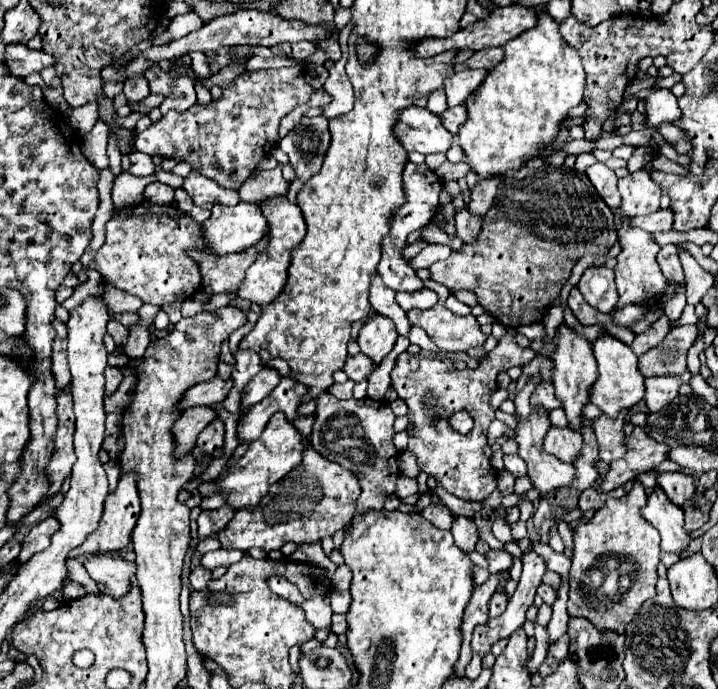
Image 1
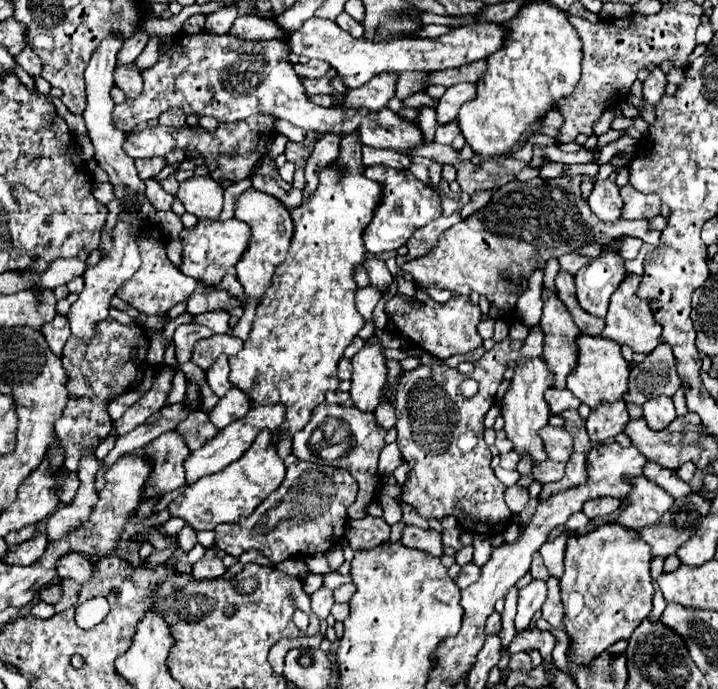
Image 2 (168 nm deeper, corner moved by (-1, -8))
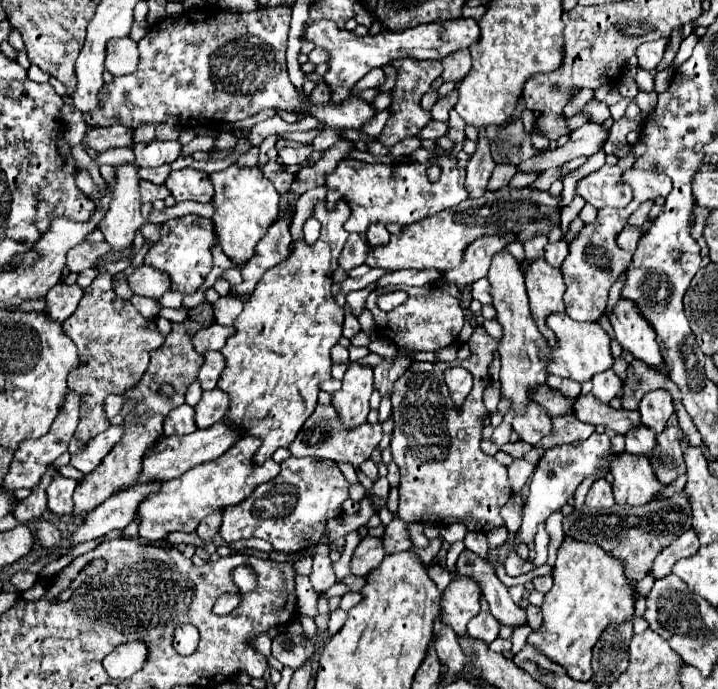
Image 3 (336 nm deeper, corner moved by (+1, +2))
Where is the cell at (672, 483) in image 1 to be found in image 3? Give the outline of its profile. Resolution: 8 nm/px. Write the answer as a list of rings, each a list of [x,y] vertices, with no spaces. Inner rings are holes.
[[[641,426],[641,430],[633,430],[633,434],[627,434],[625,436],[627,440],[627,446],[625,446],[625,450],[629,452],[629,454],[635,454],[635,456],[647,456],[647,458],[651,458],[653,456],[653,450],[655,450],[655,446],[657,446],[657,440],[655,440],[655,432],[653,430],[649,430],[649,428],[645,428],[645,426]]]

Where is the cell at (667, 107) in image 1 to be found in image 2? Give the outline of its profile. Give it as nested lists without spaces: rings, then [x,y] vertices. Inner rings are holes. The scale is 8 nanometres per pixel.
[[[657,66],[657,68],[649,74],[649,78],[643,82],[643,96],[645,96],[645,100],[655,106],[655,104],[665,96],[665,84],[667,84],[665,74],[663,74],[661,68]]]

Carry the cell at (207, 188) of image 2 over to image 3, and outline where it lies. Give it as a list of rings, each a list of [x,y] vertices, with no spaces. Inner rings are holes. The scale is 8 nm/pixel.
[[[183,168],[183,170],[171,172],[169,178],[165,180],[165,186],[171,190],[177,202],[181,200],[211,202],[215,196],[209,174],[195,168]]]

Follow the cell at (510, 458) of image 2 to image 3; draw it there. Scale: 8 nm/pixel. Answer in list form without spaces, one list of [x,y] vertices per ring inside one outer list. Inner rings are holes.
[[[499,424],[497,428],[495,428],[495,432],[493,432],[493,444],[497,446],[497,448],[503,448],[505,444],[509,444],[509,436],[511,436],[511,426],[509,424]]]

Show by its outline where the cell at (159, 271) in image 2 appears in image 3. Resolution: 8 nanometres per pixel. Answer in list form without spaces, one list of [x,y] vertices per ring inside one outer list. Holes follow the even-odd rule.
[[[147,264],[139,266],[135,270],[135,274],[131,274],[127,278],[127,284],[135,294],[155,298],[155,300],[159,300],[163,294],[167,294],[171,290],[169,274],[153,268],[153,266],[147,266]]]

